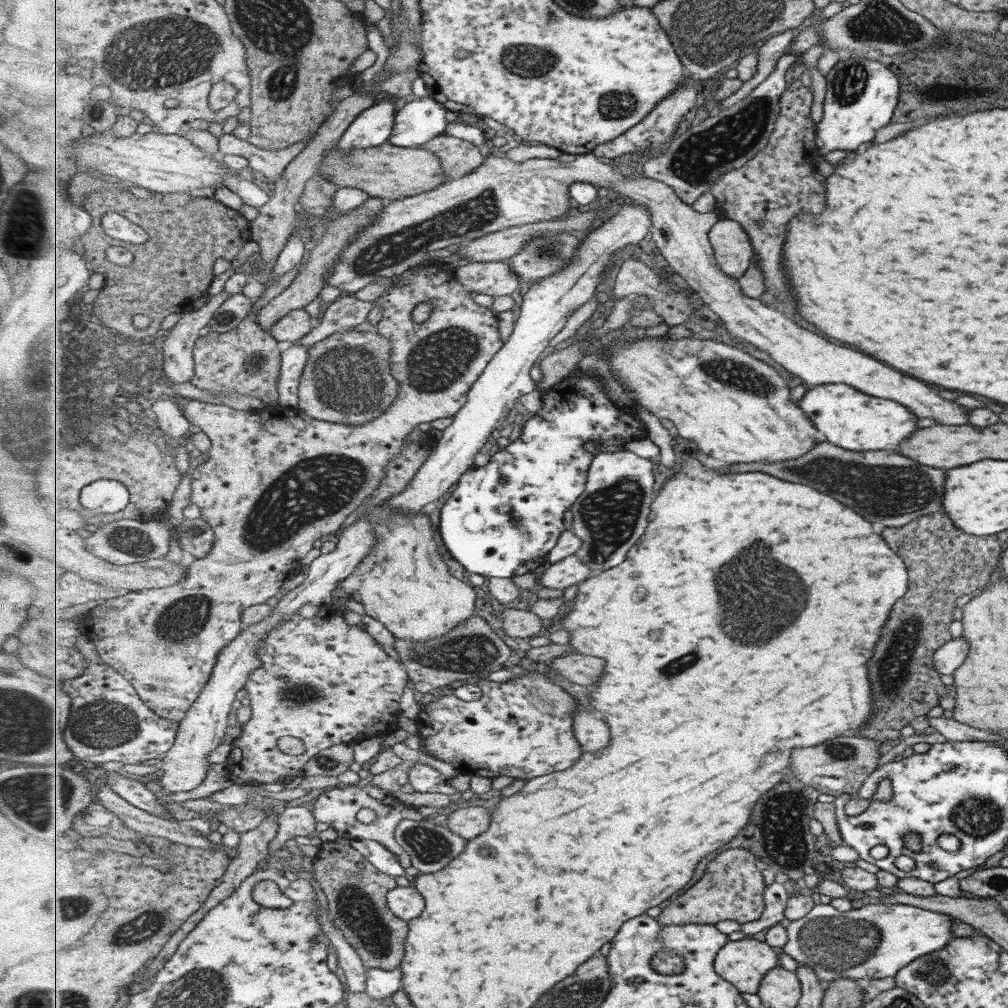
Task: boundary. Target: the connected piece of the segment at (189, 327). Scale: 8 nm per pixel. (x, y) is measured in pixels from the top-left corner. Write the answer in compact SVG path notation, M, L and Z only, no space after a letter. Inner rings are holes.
M225 292L206 298L207 303L198 311L183 313L181 320L169 329L168 340L163 344L163 364L171 382L190 382L195 376L194 349L199 340L197 334L205 328L216 311L228 300Z

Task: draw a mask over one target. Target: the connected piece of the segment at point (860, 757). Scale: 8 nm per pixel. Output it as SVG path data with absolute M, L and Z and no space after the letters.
M843 734L816 746L795 748L793 758L791 758L791 770L795 778L806 786L812 787L820 794L837 798L859 790L876 769L875 765L880 755L890 746L879 747L873 739L857 737L855 734Z

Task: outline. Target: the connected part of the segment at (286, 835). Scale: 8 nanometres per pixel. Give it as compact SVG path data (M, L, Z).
M302 804L285 806L283 812L276 818L279 832L277 832L277 838L271 840L269 851L281 849L285 841L291 840L295 836L308 837L317 830L318 821L315 819L314 812L307 810Z

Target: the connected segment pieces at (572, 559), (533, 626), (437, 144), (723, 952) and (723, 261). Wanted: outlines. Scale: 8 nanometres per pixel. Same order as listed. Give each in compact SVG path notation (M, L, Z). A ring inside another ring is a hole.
M572 555L551 566L542 574L539 582L543 587L564 590L579 585L593 576L594 572L581 558Z
M506 609L501 613L504 632L522 642L539 634L543 630L544 622L533 611L522 609Z
M447 134L431 138L427 144L417 147L435 151L441 157L441 163L443 163L443 169L445 169L445 175L449 181L473 173L487 159L487 156L483 156L479 152L479 146Z
M743 938L729 941L720 950L716 958L716 971L723 978L737 986L741 992L757 994L761 982L769 972L772 972L773 969L780 965L779 962L779 954L773 950L772 946L769 946L769 943L751 938Z
M723 218L719 225L713 226L709 236L721 271L737 280L745 276L752 266L755 250L742 224Z

